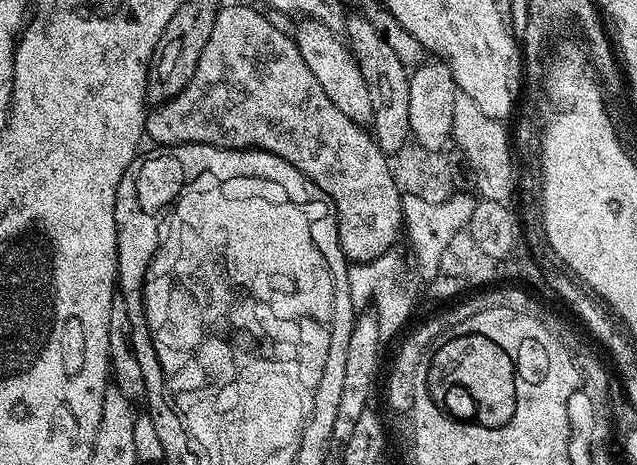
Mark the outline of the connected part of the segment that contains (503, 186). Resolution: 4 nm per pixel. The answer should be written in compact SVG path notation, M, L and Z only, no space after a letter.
M458 92L455 98L452 143L455 145L456 151L465 155L465 161L471 166L471 170L475 174L480 199L500 204L509 204L512 201L512 196L513 199L515 196L515 152L511 147L511 132L509 134L505 127L506 125L502 121L487 118L487 114L483 114L483 110L479 110L477 103L472 98L467 98L467 94Z

